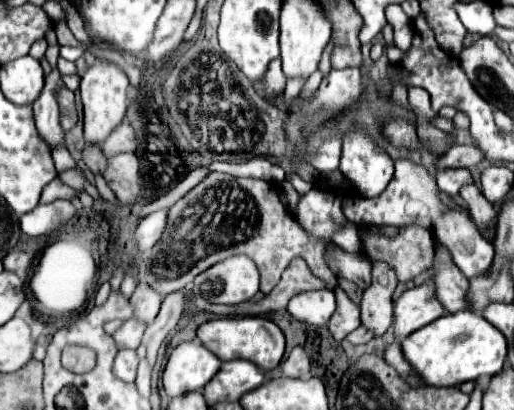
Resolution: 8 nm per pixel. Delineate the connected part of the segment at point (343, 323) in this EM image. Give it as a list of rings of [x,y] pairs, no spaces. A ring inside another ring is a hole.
[[[335,287],[335,297],[337,297],[337,309],[331,315],[327,327],[335,337],[335,341],[343,341],[351,331],[355,331],[361,325],[359,305],[353,303],[341,287]]]

